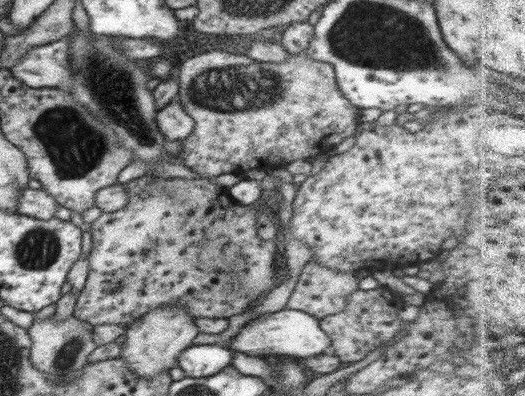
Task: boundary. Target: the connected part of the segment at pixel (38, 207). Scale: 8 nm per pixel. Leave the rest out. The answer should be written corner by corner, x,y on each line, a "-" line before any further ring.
27,187
18,196
18,213
36,219
49,220
55,216
58,202
43,189

